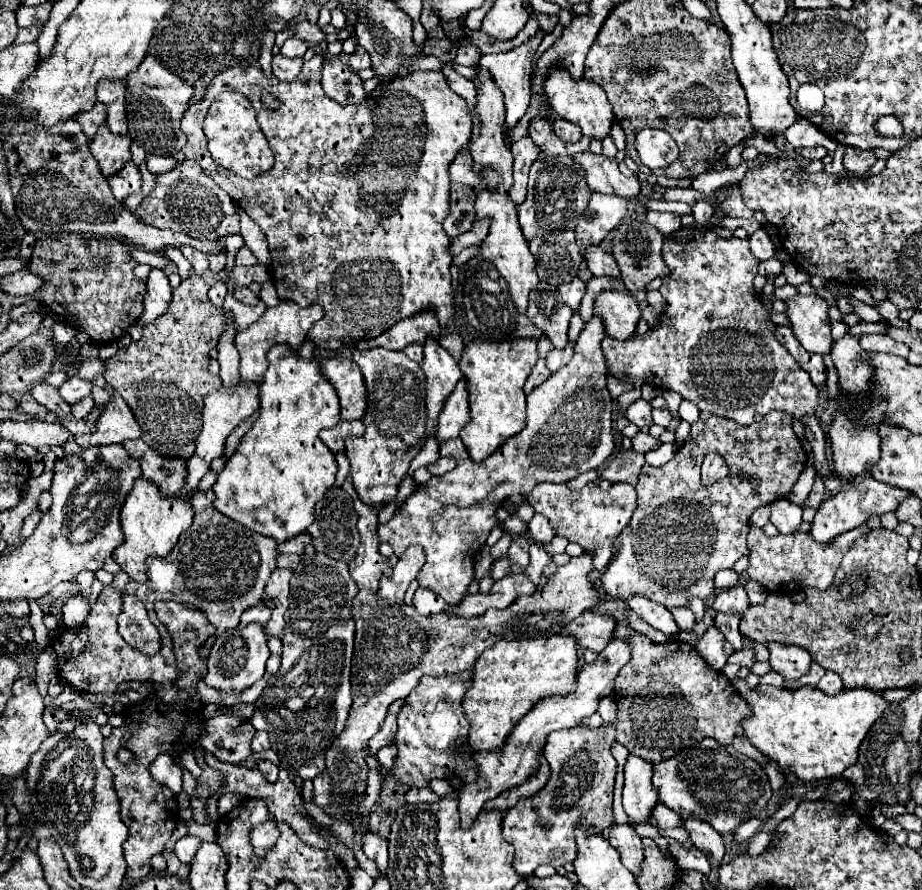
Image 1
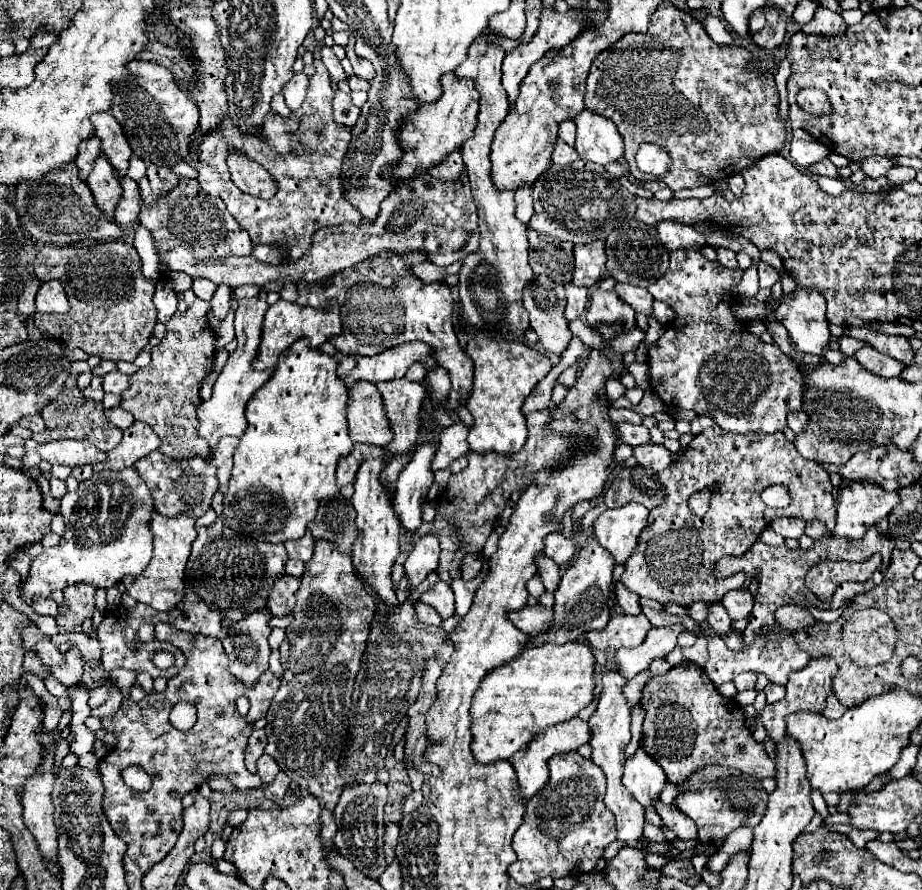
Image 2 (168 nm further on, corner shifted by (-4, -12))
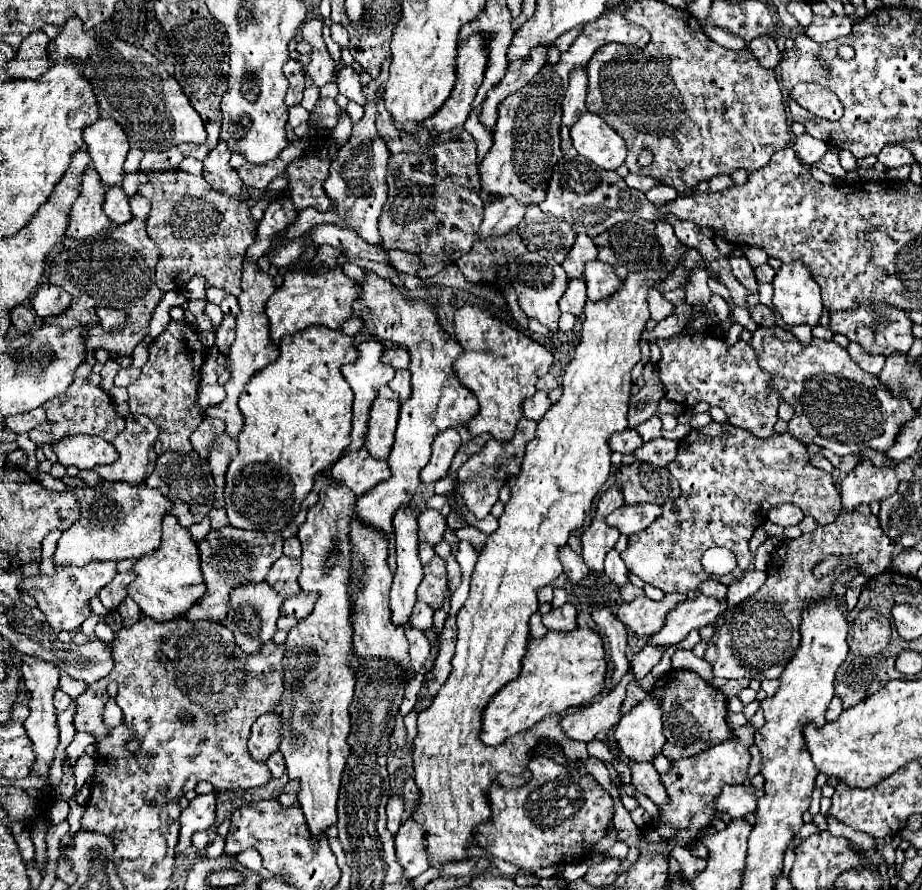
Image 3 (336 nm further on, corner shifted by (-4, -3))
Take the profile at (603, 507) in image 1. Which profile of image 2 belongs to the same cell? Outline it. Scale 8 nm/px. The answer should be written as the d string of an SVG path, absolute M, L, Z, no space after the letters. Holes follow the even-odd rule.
M625 505L621 509L607 509L593 523L593 537L613 555L617 565L623 565L637 545L639 533L647 525L649 509L643 505Z

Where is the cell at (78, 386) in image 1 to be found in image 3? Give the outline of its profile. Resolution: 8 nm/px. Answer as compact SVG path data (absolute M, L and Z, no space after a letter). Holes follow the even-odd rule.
M107 360L105 362L105 366L103 366L103 370L101 370L101 388L103 390L111 390L113 388L113 380L115 380L115 376L117 376L117 372L119 372L119 362L117 360Z

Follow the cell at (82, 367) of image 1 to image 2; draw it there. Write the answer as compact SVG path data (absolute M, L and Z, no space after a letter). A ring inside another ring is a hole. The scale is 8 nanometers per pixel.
M111 371L103 377L103 389L105 393L117 393L121 395L125 389L129 387L129 377L119 373L119 371Z

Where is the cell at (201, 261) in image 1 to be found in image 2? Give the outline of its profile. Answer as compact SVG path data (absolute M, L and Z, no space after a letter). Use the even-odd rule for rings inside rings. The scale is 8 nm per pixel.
M193 279L193 291L199 299L205 299L205 301L211 301L213 293L215 293L217 285L213 281L205 281L205 279Z

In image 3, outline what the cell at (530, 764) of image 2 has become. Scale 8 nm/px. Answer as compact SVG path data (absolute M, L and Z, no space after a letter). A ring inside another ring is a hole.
M631 670L629 676L625 676L625 680L621 680L621 684L617 684L617 688L613 688L607 696L599 696L591 702L591 706L579 708L573 716L565 716L561 720L563 732L573 740L589 742L597 732L615 728L621 720L621 704L625 700L625 684L629 684L629 680L635 680Z

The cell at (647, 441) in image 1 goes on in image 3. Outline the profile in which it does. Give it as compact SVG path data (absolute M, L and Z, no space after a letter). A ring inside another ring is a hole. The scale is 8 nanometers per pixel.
M655 438L645 442L635 450L637 460L665 468L677 454L677 442L675 440L665 440L665 438Z

